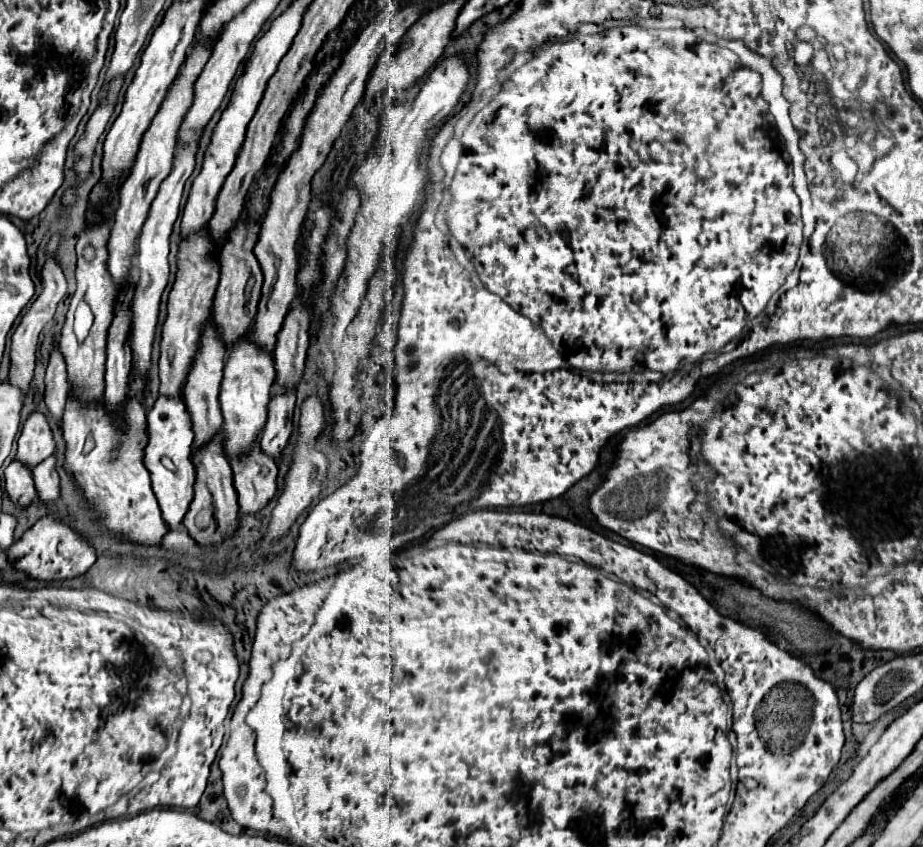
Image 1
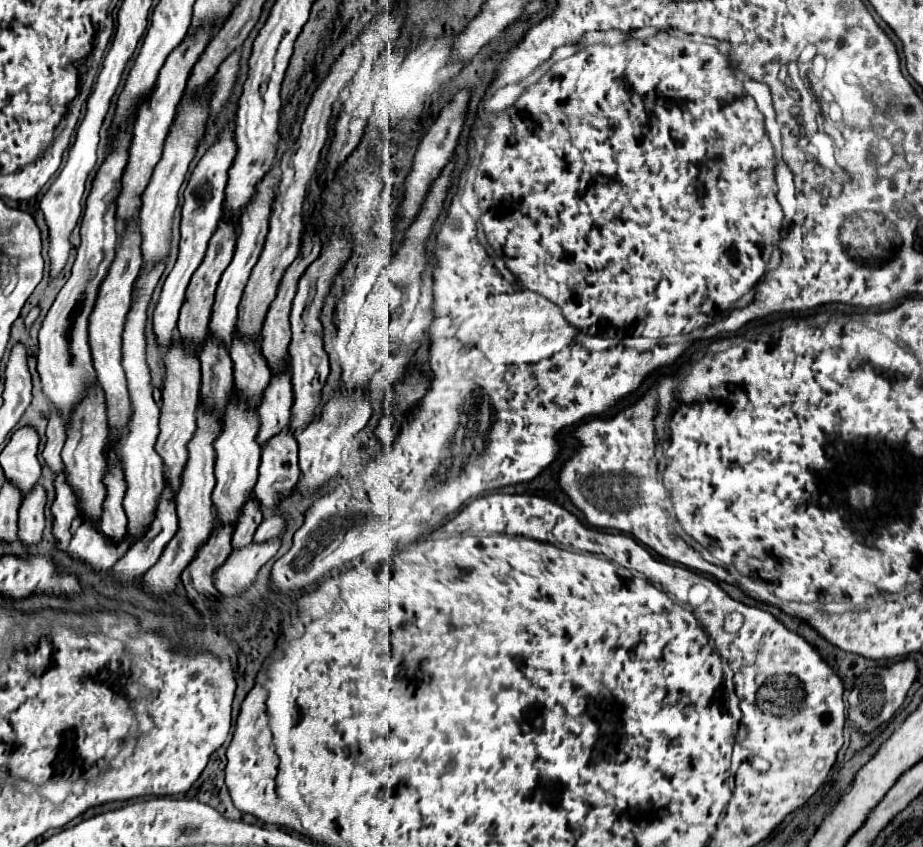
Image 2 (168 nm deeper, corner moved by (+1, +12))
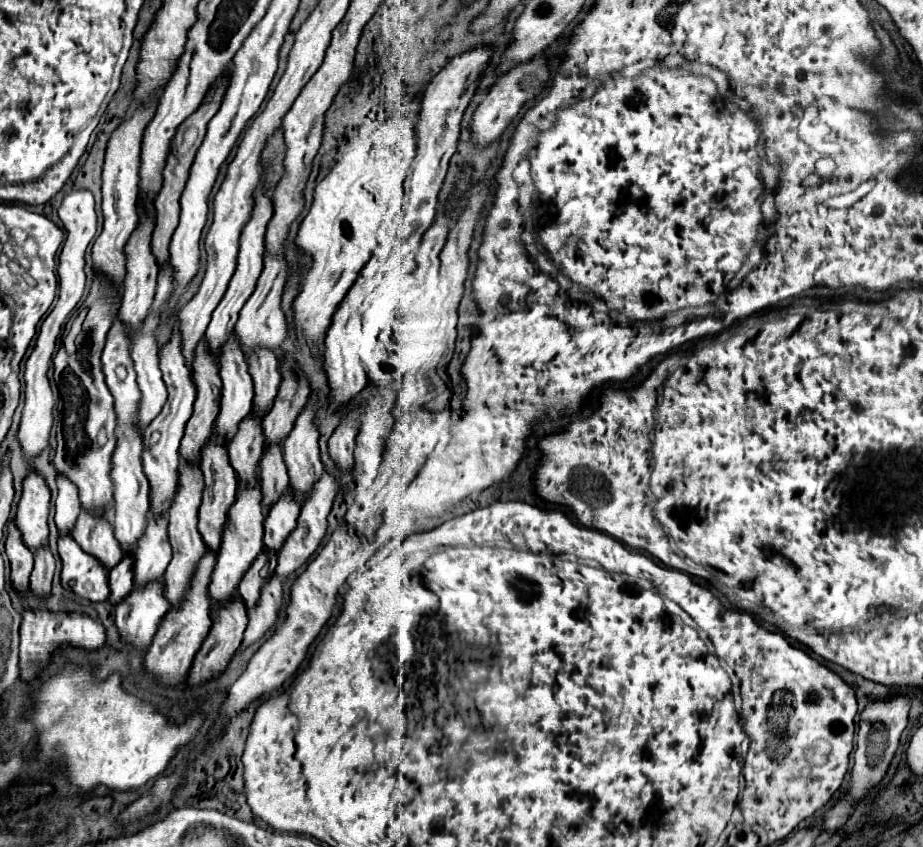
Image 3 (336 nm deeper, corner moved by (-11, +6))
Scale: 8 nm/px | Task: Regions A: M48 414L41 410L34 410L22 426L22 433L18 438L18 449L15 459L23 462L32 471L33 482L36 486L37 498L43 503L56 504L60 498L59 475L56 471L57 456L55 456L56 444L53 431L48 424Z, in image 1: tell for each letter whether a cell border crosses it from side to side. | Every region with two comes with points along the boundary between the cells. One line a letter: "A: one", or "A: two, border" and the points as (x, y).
A: two, border (54, 454), (51, 453), (30, 468)

